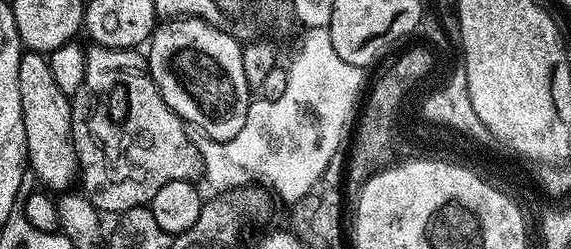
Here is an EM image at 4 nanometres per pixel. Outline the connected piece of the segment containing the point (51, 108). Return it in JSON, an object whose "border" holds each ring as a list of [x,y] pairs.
{"border":[[[26,51],[19,62],[19,98],[23,106],[23,130],[27,138],[28,167],[49,190],[65,190],[78,179],[77,151],[73,145],[73,105],[59,90],[48,59],[42,53]]]}

